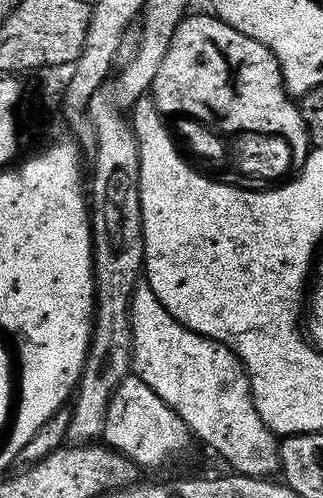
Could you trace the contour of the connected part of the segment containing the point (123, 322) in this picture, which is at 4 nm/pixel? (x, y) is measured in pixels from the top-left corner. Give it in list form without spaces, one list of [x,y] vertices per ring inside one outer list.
[[[103,114],[97,124],[93,157],[95,171],[89,174],[91,263],[95,273],[95,316],[91,323],[91,345],[83,361],[83,372],[73,394],[71,423],[67,437],[79,444],[98,439],[111,394],[132,369],[131,297],[143,274],[143,221],[139,195],[139,135],[119,114]]]

